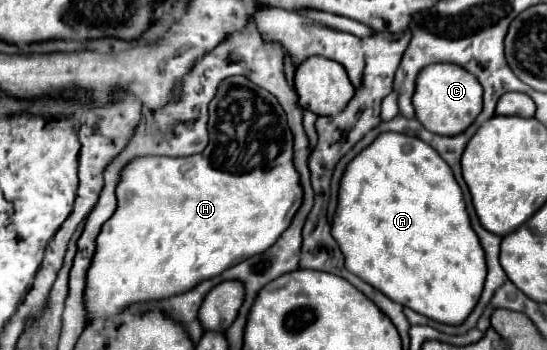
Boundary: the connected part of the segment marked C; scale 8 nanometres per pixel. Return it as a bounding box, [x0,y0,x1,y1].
[413,62,483,136]

